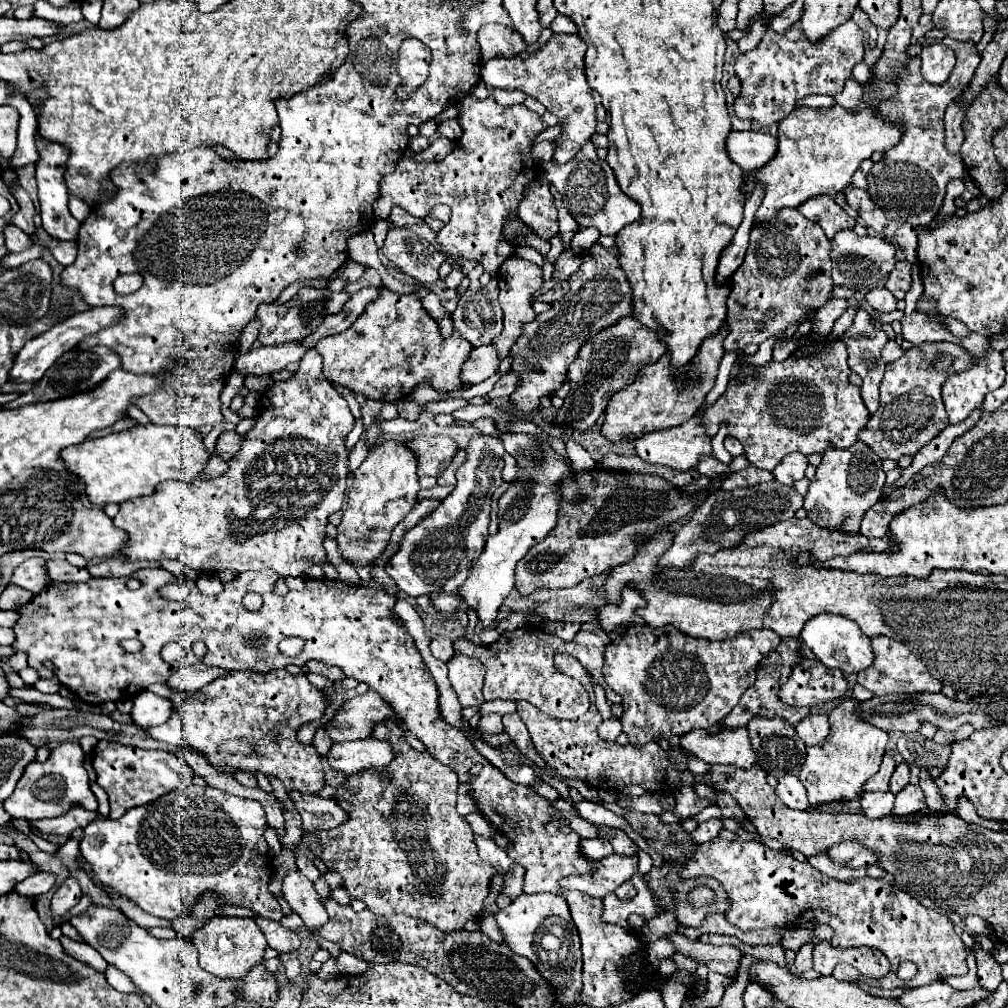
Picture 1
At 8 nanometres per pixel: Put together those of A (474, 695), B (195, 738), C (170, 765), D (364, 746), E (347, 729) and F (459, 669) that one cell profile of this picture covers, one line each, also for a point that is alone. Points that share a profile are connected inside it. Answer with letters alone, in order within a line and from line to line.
A F
B
C
D
E

